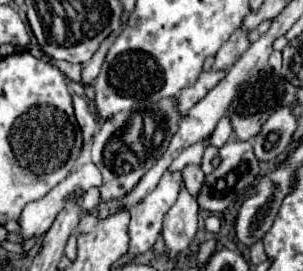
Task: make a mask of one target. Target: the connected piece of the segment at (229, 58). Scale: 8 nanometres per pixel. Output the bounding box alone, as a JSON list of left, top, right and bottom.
[214,30,248,70]

